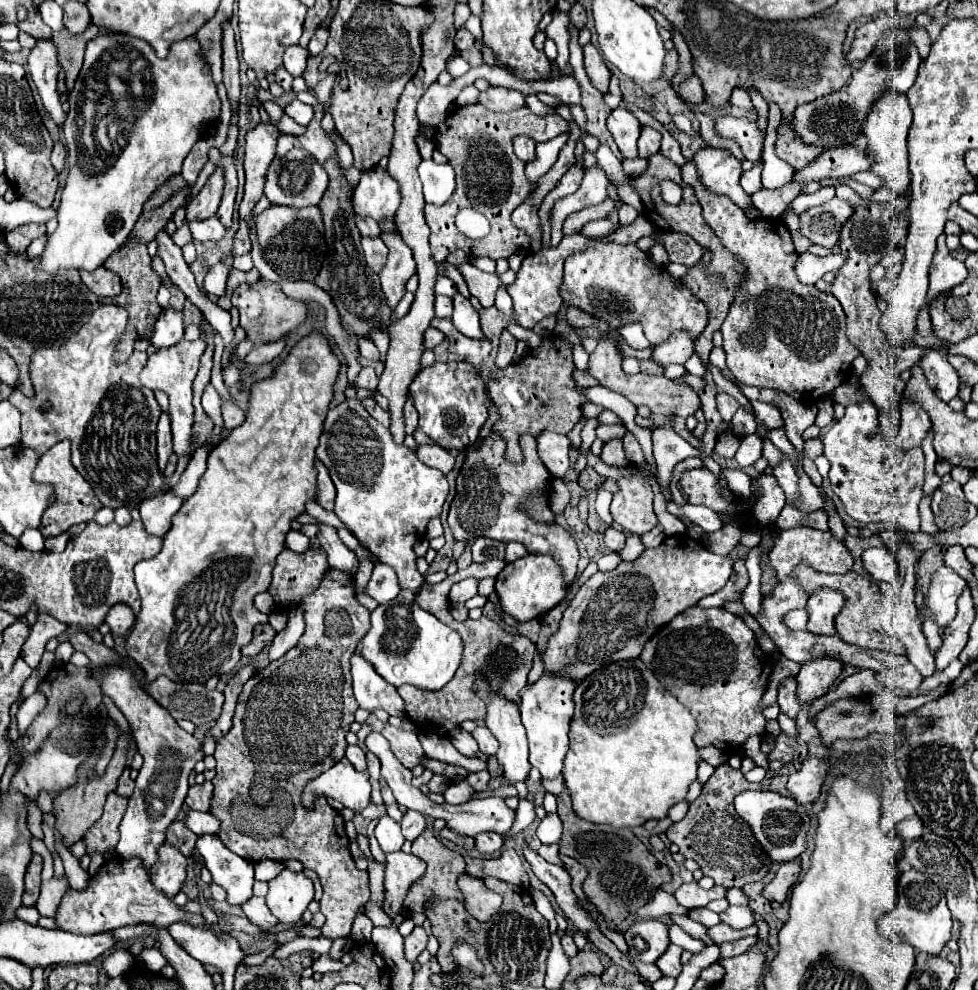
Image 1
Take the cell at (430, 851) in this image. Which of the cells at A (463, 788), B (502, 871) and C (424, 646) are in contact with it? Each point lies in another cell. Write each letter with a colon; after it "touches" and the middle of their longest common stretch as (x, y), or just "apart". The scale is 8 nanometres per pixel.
A: apart
B: touches (464, 865)
C: apart

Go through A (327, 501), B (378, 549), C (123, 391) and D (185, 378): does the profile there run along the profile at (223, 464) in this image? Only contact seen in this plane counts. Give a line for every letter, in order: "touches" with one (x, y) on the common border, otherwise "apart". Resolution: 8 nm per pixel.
A: touches (316, 478)
B: touches (321, 433)
C: apart
D: apart

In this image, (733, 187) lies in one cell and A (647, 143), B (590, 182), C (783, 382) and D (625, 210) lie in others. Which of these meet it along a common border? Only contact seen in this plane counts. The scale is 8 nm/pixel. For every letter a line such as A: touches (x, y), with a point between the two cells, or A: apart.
A: apart
B: apart
C: touches (714, 193)
D: apart

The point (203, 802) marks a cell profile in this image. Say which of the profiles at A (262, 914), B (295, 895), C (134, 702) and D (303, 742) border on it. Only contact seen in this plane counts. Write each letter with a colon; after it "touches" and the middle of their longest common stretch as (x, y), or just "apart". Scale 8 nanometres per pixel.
A: apart
B: apart
C: touches (186, 795)
D: touches (212, 795)

